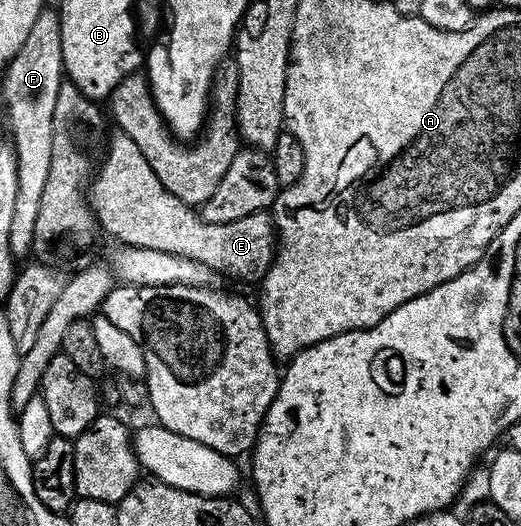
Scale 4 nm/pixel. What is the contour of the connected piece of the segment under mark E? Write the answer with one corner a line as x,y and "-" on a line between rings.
116,131
106,142
106,152
102,164
90,185
90,204
93,213
99,215
98,225
113,237
113,242
121,245
133,245
150,251
166,251
170,255
178,255
186,259
194,259
194,263
202,263
210,267
217,275
225,273
228,277
237,277
240,281
259,282
272,265
278,248
276,222
272,220
271,212
246,215
246,219
234,219
234,223
210,223
193,206
182,203
150,171
150,163
146,163
146,155
138,151
134,139
130,135

